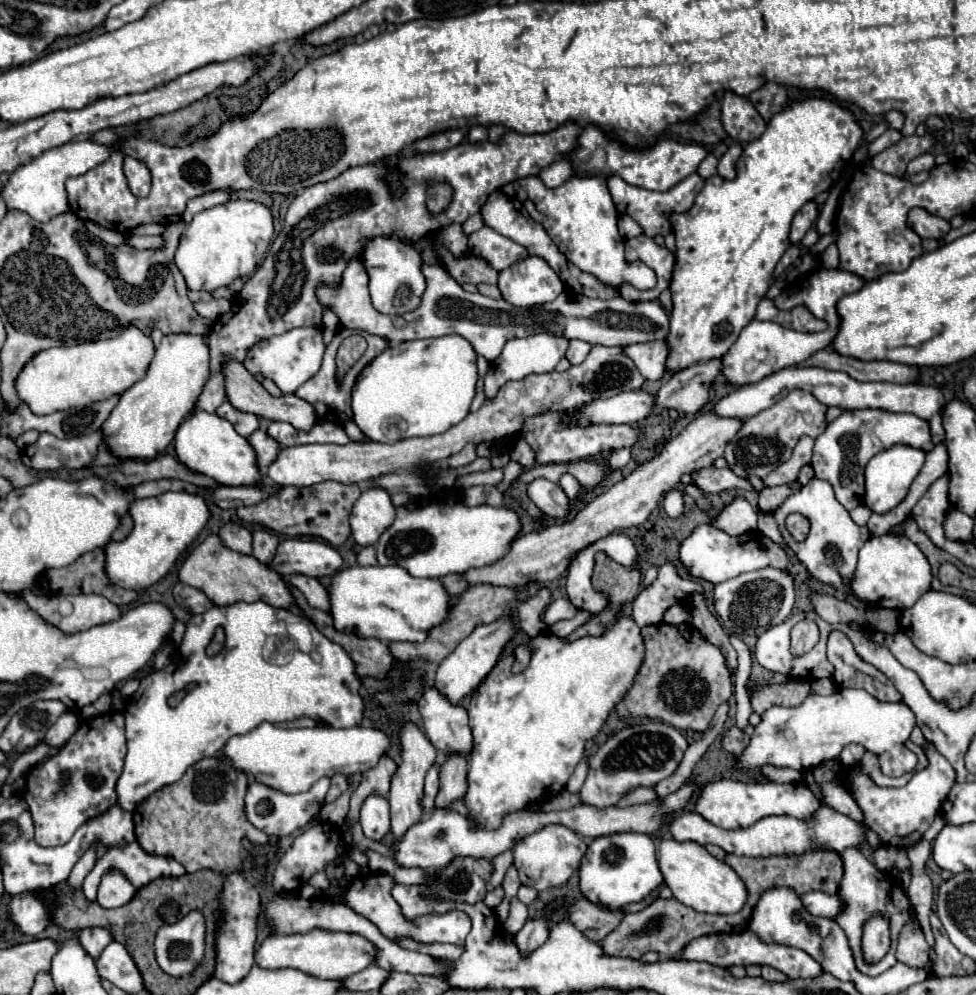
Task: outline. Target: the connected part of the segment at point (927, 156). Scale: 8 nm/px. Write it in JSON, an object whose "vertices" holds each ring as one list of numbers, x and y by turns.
{"vertices":[[924,153,914,157,908,163,908,173,920,173,920,171,930,171,934,167,934,155,932,153]]}

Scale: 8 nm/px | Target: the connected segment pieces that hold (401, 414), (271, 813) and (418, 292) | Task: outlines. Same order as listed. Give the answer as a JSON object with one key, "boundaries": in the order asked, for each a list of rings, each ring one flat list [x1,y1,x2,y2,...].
{"boundaries":[[[442,335,434,339,414,339,390,345,382,355,370,361,352,387,352,413,360,431,378,443,396,443,408,437,430,437,458,425,468,413,476,395,478,367,476,351,460,335]],[[318,779,308,791,286,795,284,791,274,791,272,787,266,787,264,783,250,783,246,793,246,817,256,829,264,831,270,837,292,835,300,827,308,825,310,819,320,811,320,807,324,805,328,787,330,787,330,779]],[[374,237,364,243,364,251,360,259,370,277,370,299,376,311,386,315,388,313,404,315,418,307,426,287,424,275,420,271,422,257,418,251,414,251,412,247,408,247,406,243,394,237]]]}

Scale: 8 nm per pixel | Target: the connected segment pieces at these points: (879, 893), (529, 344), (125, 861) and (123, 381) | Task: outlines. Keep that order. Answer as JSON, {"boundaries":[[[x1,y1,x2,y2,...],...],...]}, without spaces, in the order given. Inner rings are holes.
{"boundaries":[[[848,847,846,851,842,851,842,863,844,863,844,879,840,883,840,897,844,899,846,903,846,909,836,917,836,923,842,927,842,931,846,933,848,937,848,943,850,943,850,949,852,949,852,955,854,955,854,961,856,961,856,967,858,971,862,971,864,975,870,975,870,977,876,977,880,973,884,973,886,969,890,969,894,963,896,963,896,943,898,943,898,935,902,931,902,927,910,921,916,921,916,911,912,907,912,901,910,897,906,895,906,891,902,889,902,885,898,885,896,879,890,879,884,871,878,871,874,867,872,861,868,861,864,857,864,853,858,849,858,847],[872,913,884,913,886,917,890,917,890,933,892,933,892,947,888,951,888,955,880,961,880,963,867,964,864,962,861,951,861,938,862,927,866,921,868,915]],[[540,333,540,335,508,341,504,345,502,353,498,355,498,359,494,359,488,367,488,371,486,371,486,377,484,377,484,395,486,395,486,399,494,399,494,395,498,395,500,387,506,385,508,381,524,379,530,373,554,371,554,367,558,365,560,357,566,353,566,349,568,349,568,339,558,337,558,335,550,335,550,333]],[[136,841,130,843,130,847,108,847,104,855,96,861,94,869,86,875,86,881,82,885,86,899,90,901,96,899,100,877,114,867,122,871,134,887,144,887,146,883,152,883,154,879,160,877,180,877,186,873,176,859,150,855]],[[128,325,112,339,79,341,40,351,22,367,16,379,18,397,26,401,36,415,48,415,70,407,86,407,112,395,122,395,126,389,138,383,138,379,146,377,152,359,152,337,142,333,138,327]]]}

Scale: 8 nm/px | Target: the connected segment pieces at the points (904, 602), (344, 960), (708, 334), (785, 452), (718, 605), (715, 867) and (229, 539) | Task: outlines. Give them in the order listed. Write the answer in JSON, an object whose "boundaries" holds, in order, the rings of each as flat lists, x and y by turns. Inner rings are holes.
{"boundaries":[[[880,535,870,537,860,549,858,567,854,575,854,593,856,597,868,601,876,607,904,611,912,607,932,583,932,569,926,555,904,535]],[[314,929,308,933,294,933,294,935,270,935,256,949,256,965,264,969,300,969,308,975,320,979,346,979,346,975,354,975,364,971,366,967,374,965,374,943,362,939,362,935,346,935,344,931,322,931]],[[824,97,796,99,770,117,766,131,758,139,744,145,744,151,736,163,736,179,728,181,720,175,706,179,694,207,688,213,676,215,672,221,676,235,676,265,670,283,672,315,670,335,666,339,668,371,678,373,700,361,722,357,732,347,742,327,754,319,756,307,772,281,772,271,790,247,788,233,794,215,804,203,834,185,840,169,852,159,862,141,864,129,846,107]],[[800,389,790,391,790,395,774,403,774,407,744,419,738,435,734,435,734,439,726,445,724,459,738,477,746,479,748,475,756,475,764,479,780,463,792,457,792,451,800,437,808,435,816,439,824,431,826,427,824,415,826,415,826,405,818,403,808,391,800,391]],[[764,567,758,571,742,573,734,579,722,581,714,589,714,609,722,625,734,635,758,637,766,629,786,621,794,609,794,579,788,571]],[[660,839,658,843,658,865,664,875,666,885,672,889,674,899,680,903,710,915,734,915,742,911,748,899,746,885,736,875,732,867,724,861,714,859,702,845,698,843,678,843,674,839]],[[226,523,218,531,218,537,222,539,222,545,230,547,232,551,238,551,238,553,244,553,244,555,252,553,252,535,240,523]]]}

